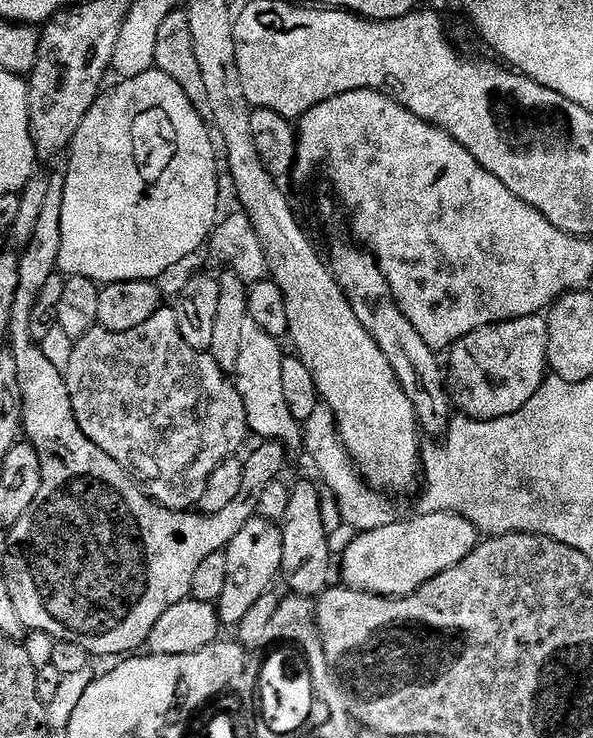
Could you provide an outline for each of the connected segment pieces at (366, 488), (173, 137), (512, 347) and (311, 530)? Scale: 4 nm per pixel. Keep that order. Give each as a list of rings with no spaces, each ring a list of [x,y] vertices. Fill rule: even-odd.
[[[247,320],[242,329],[242,347],[238,349],[238,366],[234,373],[236,389],[242,394],[242,402],[246,406],[248,430],[253,437],[264,442],[283,444],[289,453],[296,452],[303,446],[321,476],[323,487],[334,490],[334,498],[338,498],[338,510],[344,523],[354,526],[356,533],[378,530],[391,524],[394,519],[392,508],[385,497],[372,488],[356,470],[355,464],[340,441],[340,433],[336,430],[336,419],[327,404],[320,402],[314,414],[301,424],[286,404],[285,391],[282,390],[282,364],[286,357],[280,352],[281,341],[275,336],[266,334],[258,322]]]
[[[158,70],[138,74],[138,78],[120,80],[117,85],[117,88],[110,89],[111,87],[109,87],[99,96],[94,102],[94,106],[90,106],[86,118],[82,118],[82,126],[78,126],[78,134],[74,134],[72,147],[66,156],[68,172],[63,173],[62,250],[60,251],[59,271],[64,274],[80,274],[101,285],[126,282],[127,280],[155,281],[160,278],[156,276],[170,271],[175,264],[182,263],[187,256],[194,255],[203,244],[205,247],[209,243],[212,230],[218,223],[216,211],[220,208],[220,176],[216,173],[218,148],[214,143],[209,121],[203,120],[198,114],[198,110],[194,110],[190,98],[186,98],[186,90],[182,90],[182,86],[178,86],[178,82],[174,82],[174,78],[170,78],[170,74],[162,74]]]
[[[539,315],[482,326],[453,344],[447,356],[446,383],[453,405],[475,420],[504,418],[522,410],[544,385],[549,371],[548,321]]]
[[[313,484],[291,485],[290,506],[282,521],[282,580],[288,583],[287,591],[297,596],[319,597],[333,583],[334,557],[330,554],[328,531],[322,526],[322,502],[318,498],[318,487]]]

